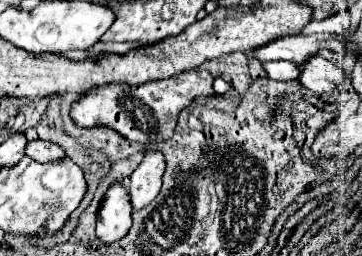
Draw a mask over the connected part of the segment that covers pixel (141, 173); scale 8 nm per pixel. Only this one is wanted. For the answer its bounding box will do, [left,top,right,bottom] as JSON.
[131,152,165,210]

